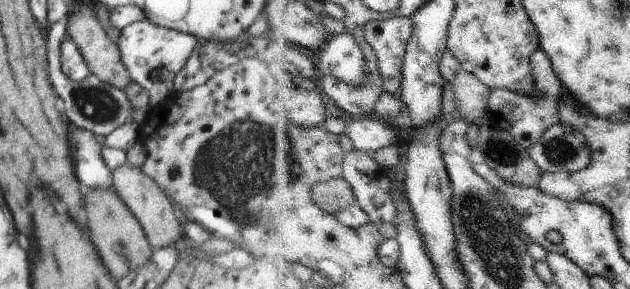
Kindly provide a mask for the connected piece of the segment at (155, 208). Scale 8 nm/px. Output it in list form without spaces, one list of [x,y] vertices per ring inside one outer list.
[[[127,163],[114,170],[112,177],[115,179],[115,187],[113,187],[115,193],[139,220],[152,250],[157,251],[171,245],[171,243],[179,243],[179,239],[183,235],[183,227],[181,227],[178,218],[179,214],[171,205],[166,193],[151,177],[147,177],[141,168],[133,167]]]

